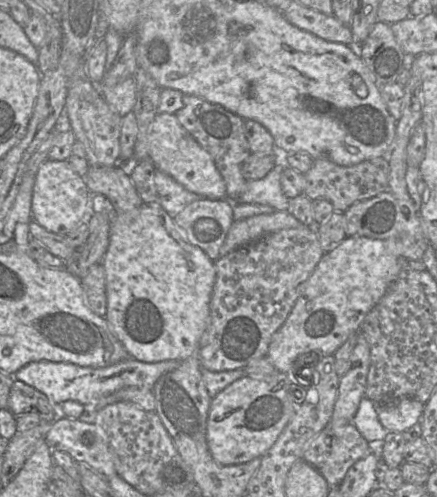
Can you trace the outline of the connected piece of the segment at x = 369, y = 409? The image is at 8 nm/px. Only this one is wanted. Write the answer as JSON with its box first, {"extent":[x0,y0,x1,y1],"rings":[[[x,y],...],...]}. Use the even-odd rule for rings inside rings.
{"extent":[351,397,388,449],"rings":[[[363,397],[359,408],[351,420],[372,449],[380,448],[388,431],[383,427],[377,412],[377,405],[369,398]]]}

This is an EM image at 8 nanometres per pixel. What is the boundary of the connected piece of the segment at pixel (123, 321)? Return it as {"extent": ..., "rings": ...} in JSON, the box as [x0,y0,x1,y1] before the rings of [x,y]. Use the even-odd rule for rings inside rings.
{"extent":[92,194,216,363],"rings":[[[92,194],[92,210],[109,216],[110,243],[102,259],[107,296],[105,318],[129,357],[145,363],[183,361],[199,352],[200,340],[210,314],[210,300],[216,278],[214,261],[204,250],[189,243],[173,217],[158,204],[142,204],[133,210],[118,212],[105,196]]]}

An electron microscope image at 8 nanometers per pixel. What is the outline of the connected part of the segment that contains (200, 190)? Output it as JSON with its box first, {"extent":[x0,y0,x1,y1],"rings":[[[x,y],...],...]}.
{"extent":[149,113,226,200],"rings":[[[158,113],[149,128],[149,155],[155,168],[171,176],[186,190],[210,200],[226,198],[226,185],[211,155],[179,123],[175,114]]]}

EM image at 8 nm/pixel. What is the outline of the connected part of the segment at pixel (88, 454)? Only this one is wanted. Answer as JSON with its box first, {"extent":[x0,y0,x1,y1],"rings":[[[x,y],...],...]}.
{"extent":[46,417,118,479],"rings":[[[58,417],[50,425],[46,442],[50,448],[66,452],[106,479],[118,475],[107,436],[94,423]]]}

